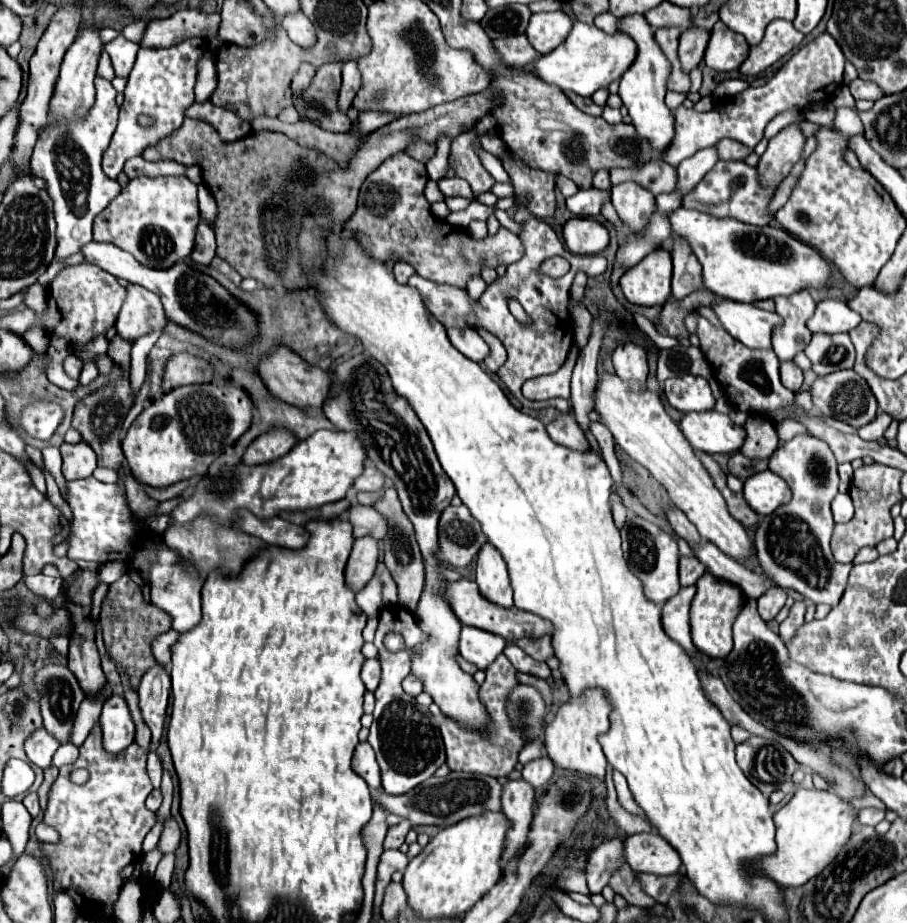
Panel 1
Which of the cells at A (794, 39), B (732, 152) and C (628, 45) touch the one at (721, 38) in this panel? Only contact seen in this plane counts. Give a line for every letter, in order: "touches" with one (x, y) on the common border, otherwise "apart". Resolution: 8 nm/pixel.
A: touches (745, 58)
B: apart
C: apart

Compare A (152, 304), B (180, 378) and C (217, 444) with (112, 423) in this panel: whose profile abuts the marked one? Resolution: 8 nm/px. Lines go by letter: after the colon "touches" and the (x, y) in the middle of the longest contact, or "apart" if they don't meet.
A: touches (123, 339)
B: apart
C: touches (122, 452)

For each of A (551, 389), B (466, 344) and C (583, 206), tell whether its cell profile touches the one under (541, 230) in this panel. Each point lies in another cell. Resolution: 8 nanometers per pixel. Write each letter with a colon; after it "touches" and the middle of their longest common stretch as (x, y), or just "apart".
A: touches (543, 375)
B: touches (461, 327)
C: apart

